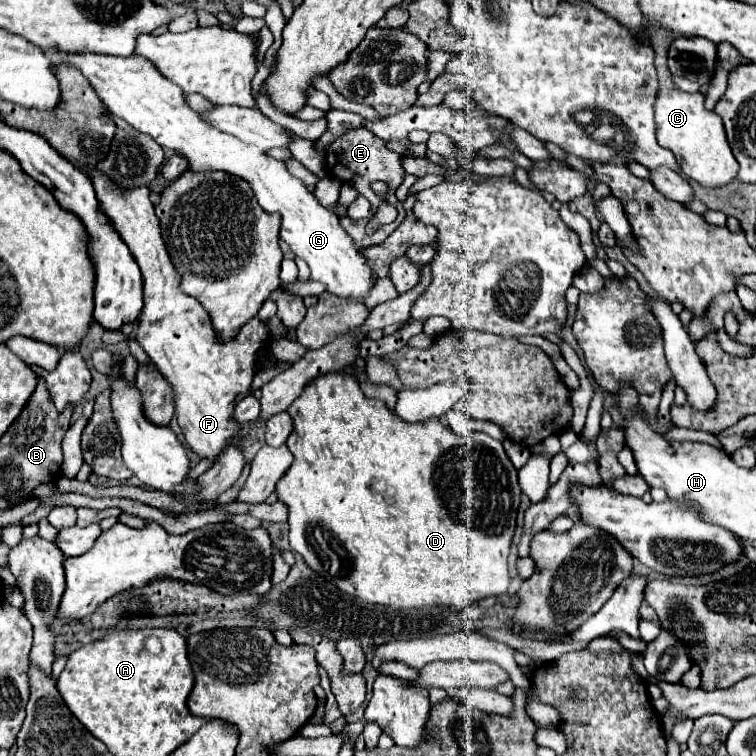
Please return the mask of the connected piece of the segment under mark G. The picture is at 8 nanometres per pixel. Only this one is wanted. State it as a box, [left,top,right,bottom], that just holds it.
[51,51,375,303]

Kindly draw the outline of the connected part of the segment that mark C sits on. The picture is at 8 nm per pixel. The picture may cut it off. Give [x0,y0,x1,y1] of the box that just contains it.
[655,89,739,189]

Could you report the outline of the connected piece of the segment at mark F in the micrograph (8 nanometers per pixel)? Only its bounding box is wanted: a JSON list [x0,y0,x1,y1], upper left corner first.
[91,171,269,459]

